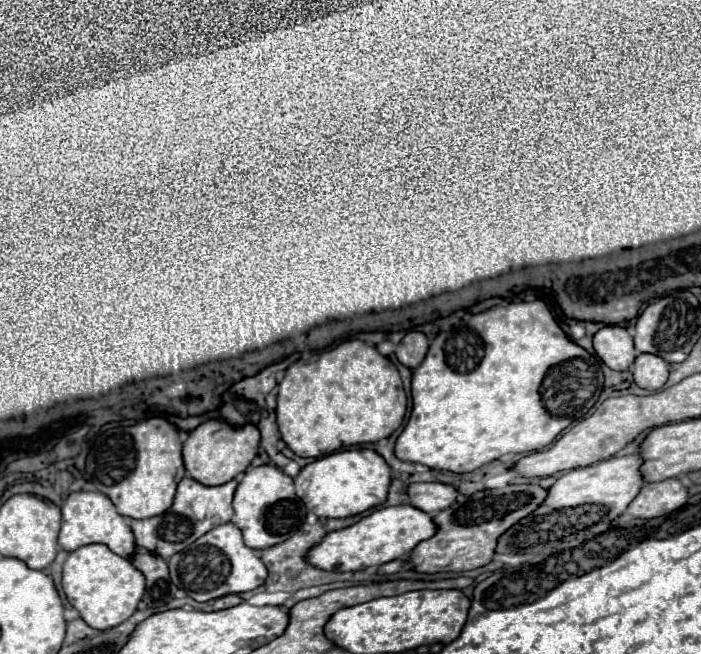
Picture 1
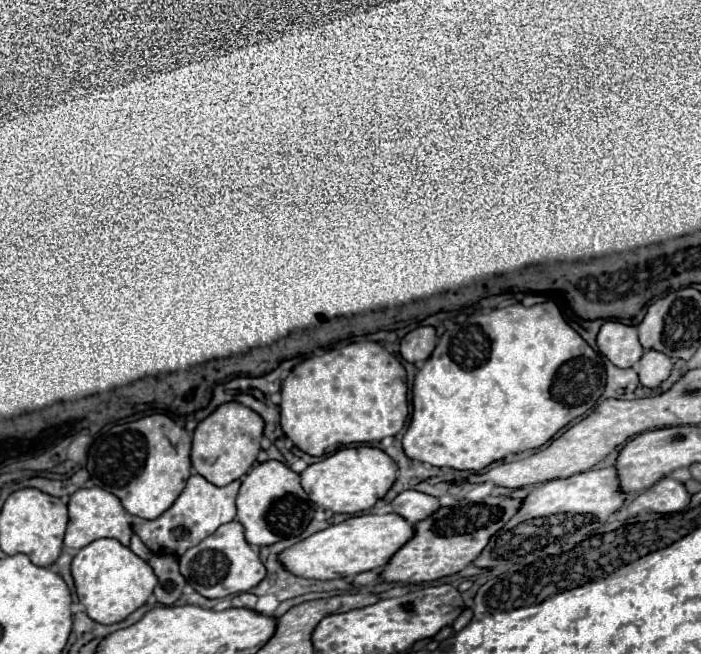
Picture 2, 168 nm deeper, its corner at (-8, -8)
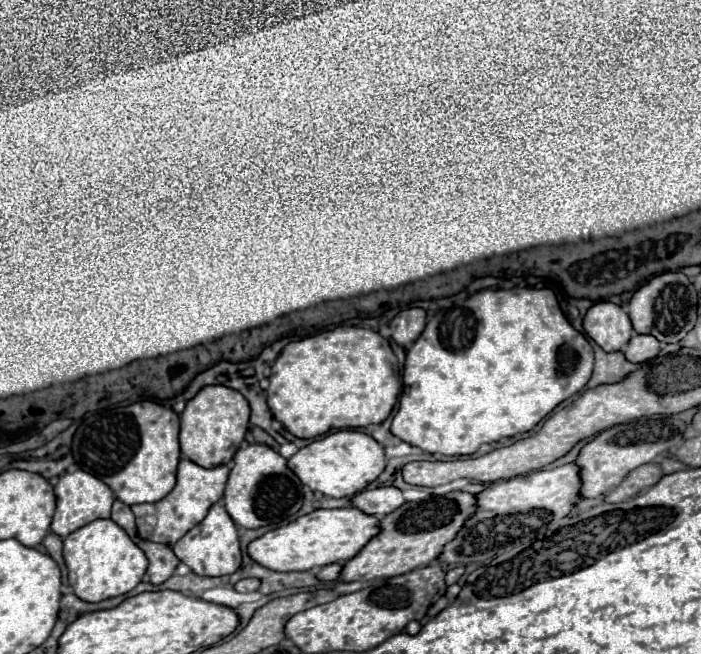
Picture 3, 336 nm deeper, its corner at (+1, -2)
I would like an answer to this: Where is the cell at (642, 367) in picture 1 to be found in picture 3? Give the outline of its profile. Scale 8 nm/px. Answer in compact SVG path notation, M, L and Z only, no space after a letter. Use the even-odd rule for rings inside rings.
M634 335L628 341L628 345L622 349L622 353L630 363L646 363L660 353L660 341L648 335Z

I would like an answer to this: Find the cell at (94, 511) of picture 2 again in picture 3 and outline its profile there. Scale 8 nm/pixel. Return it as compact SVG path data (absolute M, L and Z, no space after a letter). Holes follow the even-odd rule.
M84 471L60 475L54 491L56 491L56 513L54 513L50 531L60 535L62 539L96 519L108 519L112 503L116 499L114 493L108 489L108 485L104 485L98 477L92 477L90 473L84 473Z

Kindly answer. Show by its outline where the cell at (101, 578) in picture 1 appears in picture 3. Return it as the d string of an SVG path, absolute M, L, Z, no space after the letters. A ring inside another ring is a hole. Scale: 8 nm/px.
M112 519L92 521L64 539L64 561L68 567L68 581L74 595L88 603L100 603L132 591L148 569L148 559L142 549L120 529Z

